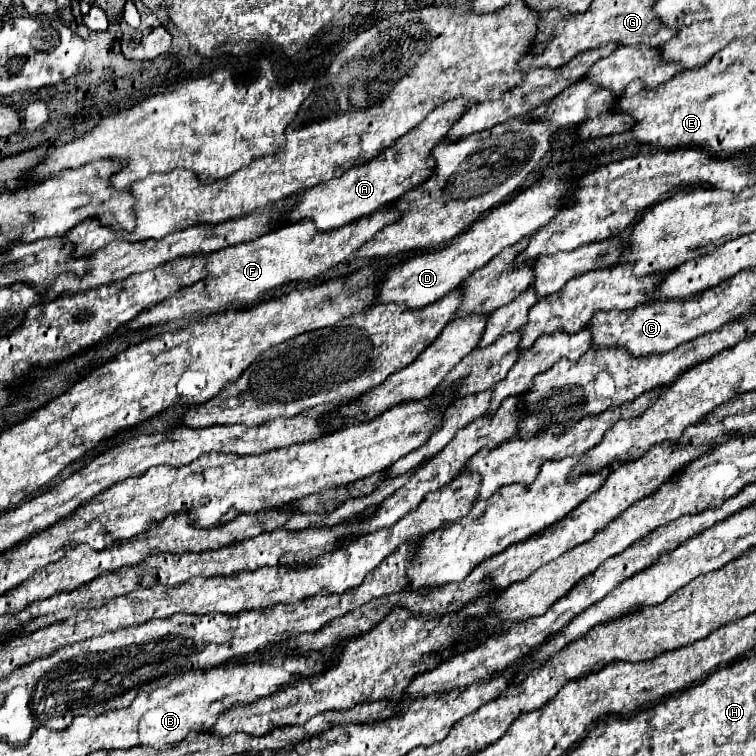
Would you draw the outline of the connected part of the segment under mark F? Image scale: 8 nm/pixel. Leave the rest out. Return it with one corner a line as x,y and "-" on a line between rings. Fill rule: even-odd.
386,206
376,210
374,214
366,214
360,220
354,220
330,232
316,230
314,222
310,220
298,220
286,224
286,228
278,228
278,232
270,232
270,236
260,236
258,240
234,244
218,252
212,252
208,256
208,266
206,266
210,268
210,276
206,276
202,284
194,284
194,288
182,288
182,292
176,292
170,300
158,304
158,308
150,308
150,312
142,312
142,316
138,316
138,320
132,320
128,326
132,330
136,330
138,326
158,328
172,322
180,322
198,312
216,312
230,304
256,302
268,290
284,286
288,282
314,280
322,276
326,270
330,270
332,266
350,258
380,228
398,220
398,216
400,216
398,212

